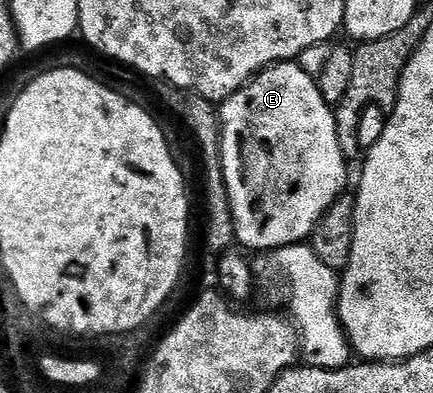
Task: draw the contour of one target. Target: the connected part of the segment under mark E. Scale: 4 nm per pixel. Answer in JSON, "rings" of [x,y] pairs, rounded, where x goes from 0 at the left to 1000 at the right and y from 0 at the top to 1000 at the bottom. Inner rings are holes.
{"rings":[[[656,158],[649,163],[630,163],[626,170],[614,173],[607,183],[596,183],[582,204],[570,211],[570,216],[559,224],[552,234],[540,234],[527,254],[513,257],[510,272],[503,277],[503,298],[506,313],[510,318],[510,374],[513,374],[513,417],[515,417],[515,443],[517,443],[517,463],[524,468],[527,483],[527,504],[533,514],[533,539],[536,550],[543,557],[543,608],[564,634],[570,631],[591,631],[594,639],[607,641],[614,631],[626,631],[626,636],[642,636],[649,631],[667,628],[674,621],[697,621],[702,616],[716,613],[721,603],[730,598],[732,583],[748,567],[751,552],[746,547],[753,545],[755,537],[764,529],[764,517],[771,514],[774,506],[781,504],[783,496],[792,489],[792,476],[801,468],[801,407],[792,399],[792,374],[797,374],[794,359],[788,354],[783,344],[783,310],[778,303],[778,285],[767,267],[758,265],[755,252],[741,239],[741,229],[737,226],[737,206],[730,196],[716,193],[714,188],[704,188],[704,178],[695,178],[695,168],[688,158]]]}

